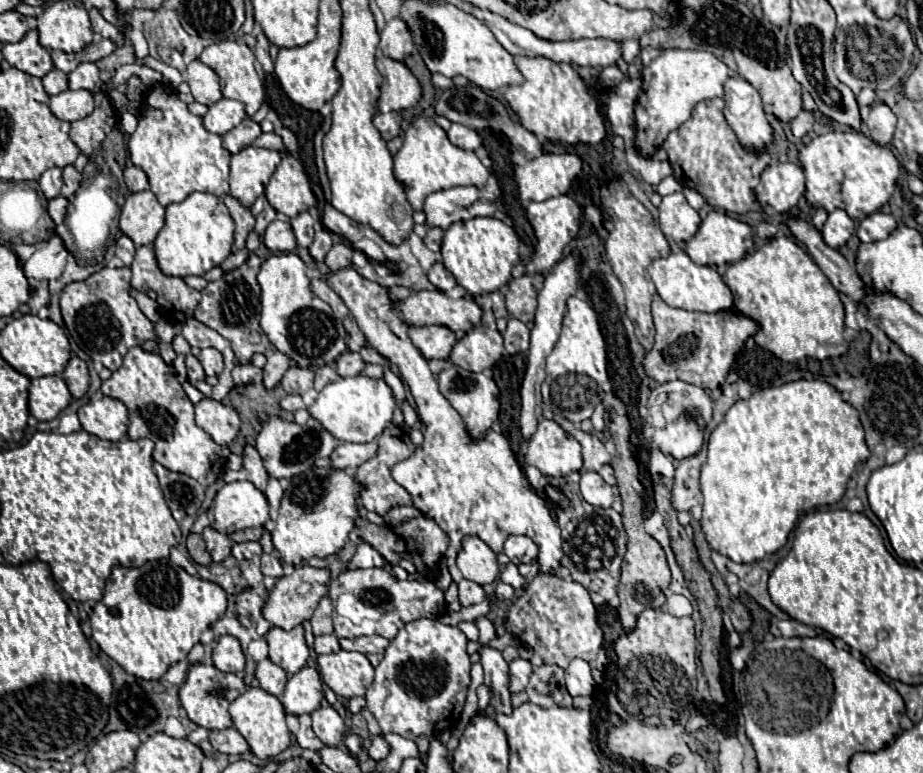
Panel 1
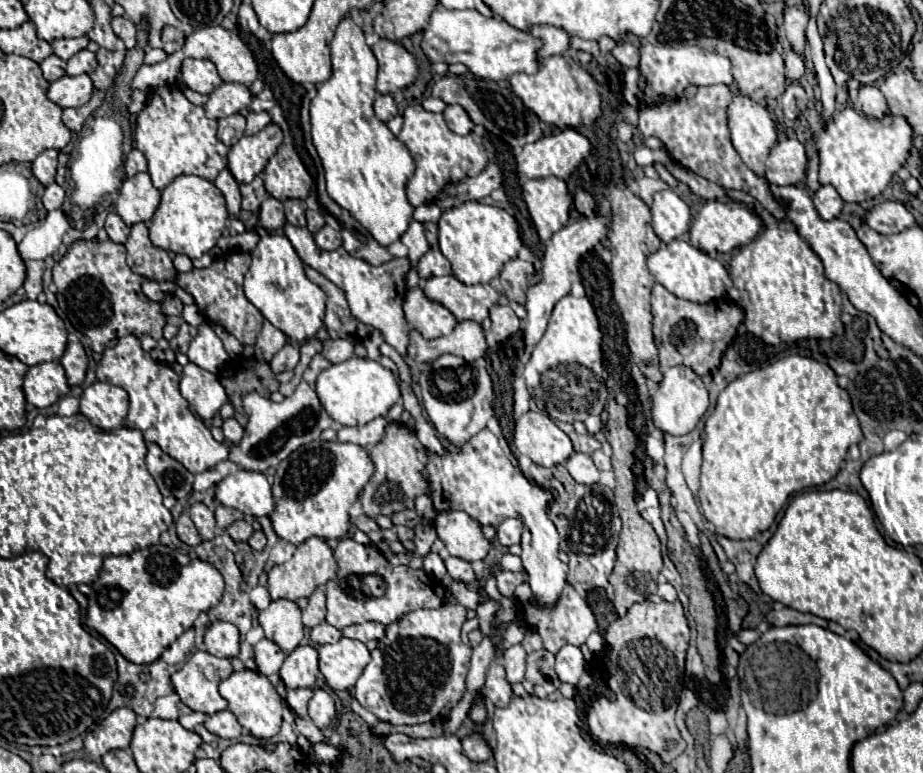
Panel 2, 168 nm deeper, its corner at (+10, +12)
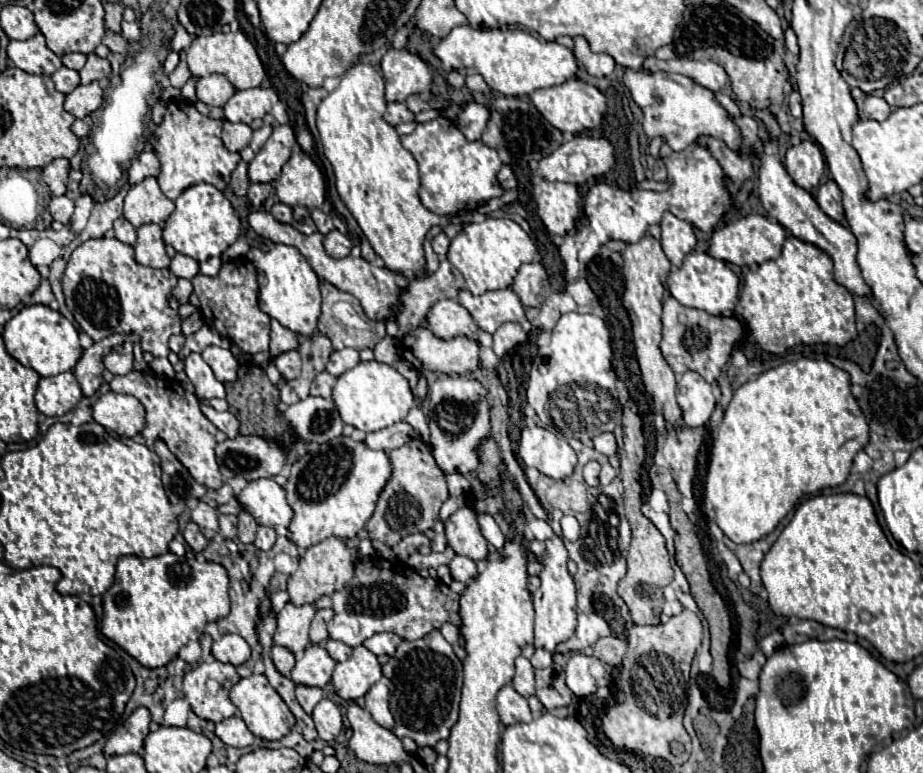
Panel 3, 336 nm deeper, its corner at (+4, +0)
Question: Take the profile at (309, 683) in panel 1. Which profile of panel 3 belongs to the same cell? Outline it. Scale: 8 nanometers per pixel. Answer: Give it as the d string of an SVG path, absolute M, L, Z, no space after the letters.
M314 644L298 656L290 678L296 686L324 688L330 682L334 666L336 662L330 658L330 654L322 646Z

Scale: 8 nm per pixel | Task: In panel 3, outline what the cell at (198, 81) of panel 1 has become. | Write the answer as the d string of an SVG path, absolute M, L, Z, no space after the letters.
M210 74L206 78L198 78L196 82L198 100L208 106L224 106L234 92L236 88L222 74Z

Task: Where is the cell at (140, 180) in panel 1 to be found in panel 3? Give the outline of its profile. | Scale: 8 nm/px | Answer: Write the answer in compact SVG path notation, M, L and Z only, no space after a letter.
M144 150L130 166L128 170L128 180L130 184L140 184L144 178L148 176L158 176L160 172L160 164L158 164L158 158L154 156L152 150Z

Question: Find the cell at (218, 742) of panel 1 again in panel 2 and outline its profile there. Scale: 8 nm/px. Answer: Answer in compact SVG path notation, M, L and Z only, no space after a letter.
M222 710L222 712L206 716L204 726L220 738L238 738L242 734L242 726L230 710Z

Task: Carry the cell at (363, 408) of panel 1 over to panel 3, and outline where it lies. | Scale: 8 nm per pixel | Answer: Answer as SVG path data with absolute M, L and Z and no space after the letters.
M376 360L360 362L352 370L344 372L332 388L332 398L342 422L362 432L376 432L396 422L402 422L408 410L414 406L414 396L410 392L408 380L400 376L392 366L380 364Z

